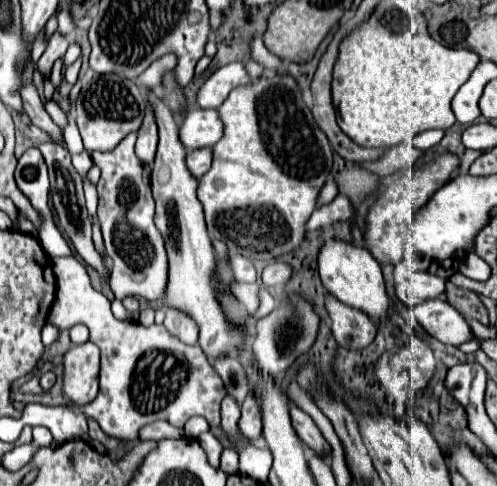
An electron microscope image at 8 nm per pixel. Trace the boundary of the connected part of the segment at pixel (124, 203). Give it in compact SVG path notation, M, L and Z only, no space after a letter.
M136 132L128 134L110 152L92 152L92 160L100 166L102 176L98 180L98 218L102 224L102 236L106 254L112 258L110 288L116 300L132 294L148 302L156 302L164 296L168 280L168 258L164 240L154 226L154 200L150 192L150 166L134 154Z

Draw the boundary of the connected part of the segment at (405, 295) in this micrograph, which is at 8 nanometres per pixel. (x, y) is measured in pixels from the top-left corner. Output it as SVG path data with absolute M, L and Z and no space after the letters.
M414 272L412 280L396 282L396 296L406 304L418 304L434 296L444 294L444 280L438 276L432 276L428 272Z

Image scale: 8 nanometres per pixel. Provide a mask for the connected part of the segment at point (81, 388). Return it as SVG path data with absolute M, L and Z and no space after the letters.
M86 342L72 346L64 354L64 394L76 404L88 404L99 392L100 350L96 344Z

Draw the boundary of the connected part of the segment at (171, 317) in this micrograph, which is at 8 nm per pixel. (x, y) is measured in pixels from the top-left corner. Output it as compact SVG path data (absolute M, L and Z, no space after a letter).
M166 308L164 326L180 342L190 344L190 346L196 344L196 326L192 326L192 322L188 322L188 318L184 318L184 314L180 314L178 310L168 310Z

